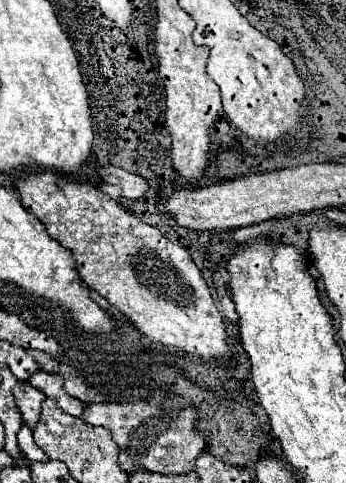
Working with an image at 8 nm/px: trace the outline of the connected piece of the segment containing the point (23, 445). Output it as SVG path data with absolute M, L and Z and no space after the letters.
M22 427L19 430L17 441L23 455L25 455L29 461L47 461L47 459L49 459L49 457L37 447L37 443L33 441L33 433L29 427Z

